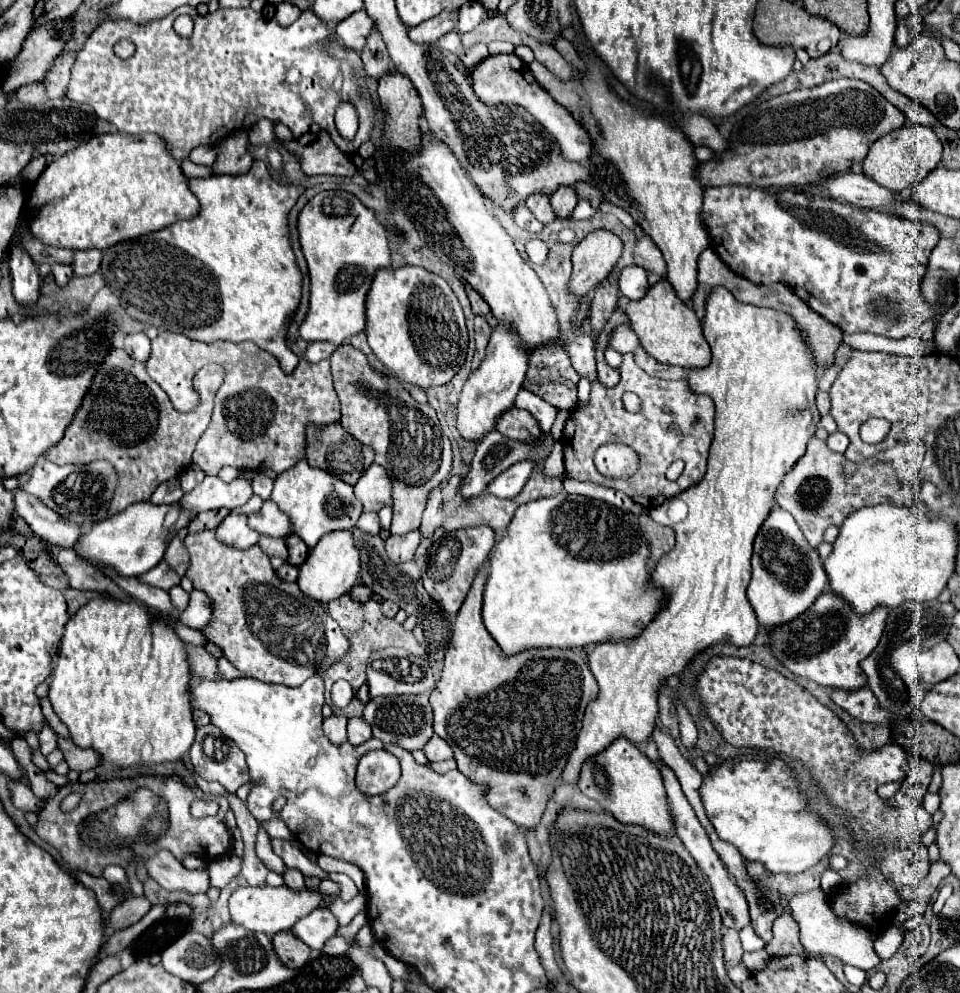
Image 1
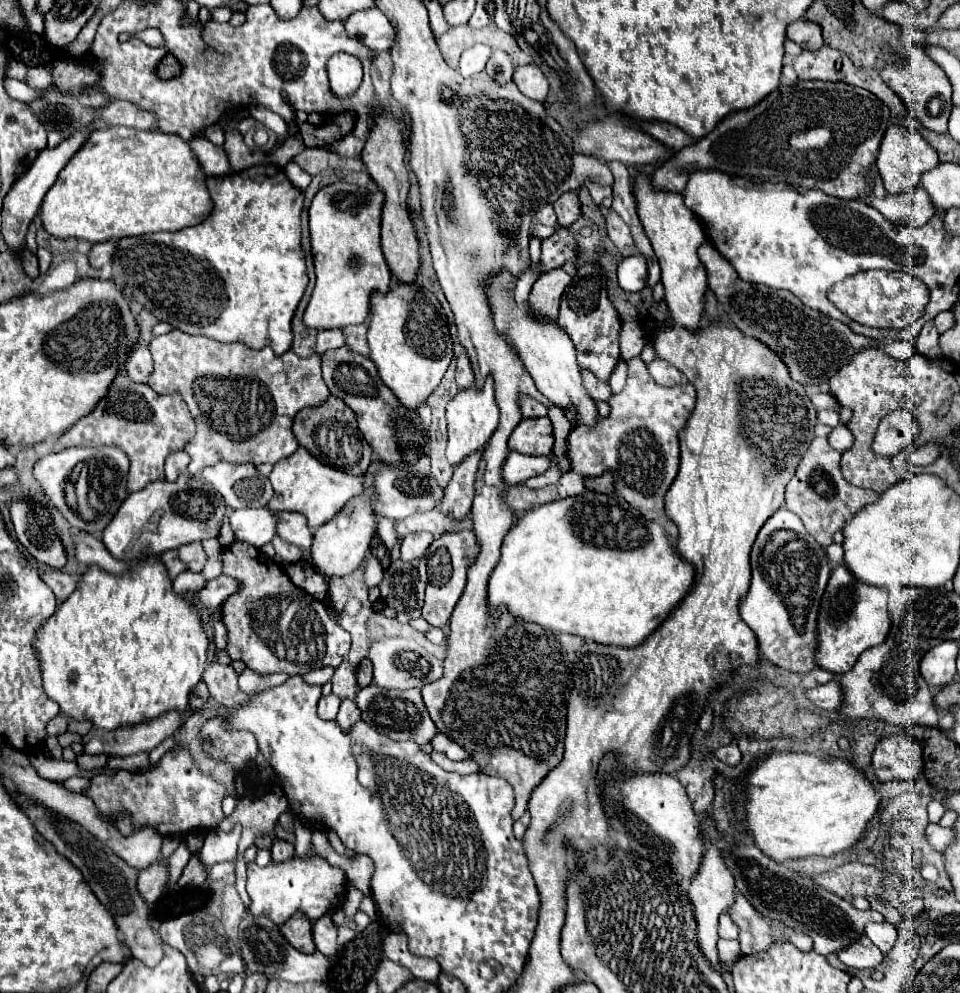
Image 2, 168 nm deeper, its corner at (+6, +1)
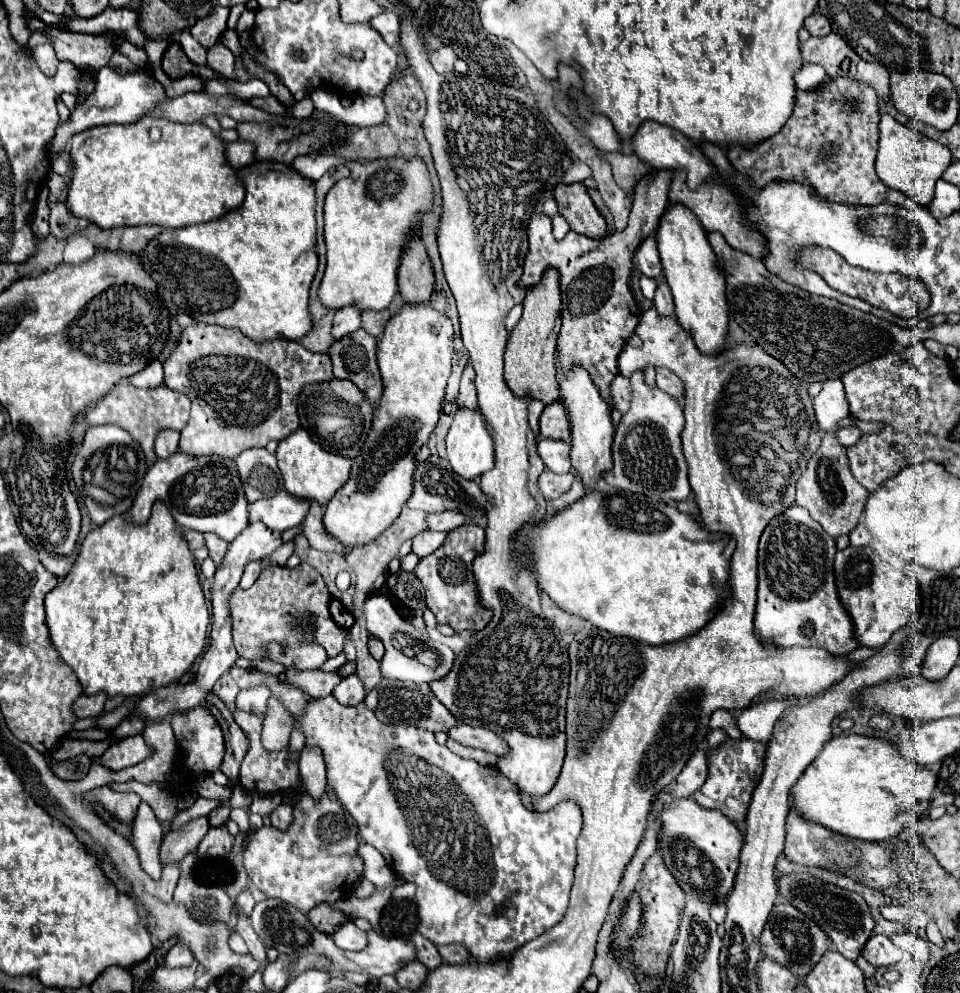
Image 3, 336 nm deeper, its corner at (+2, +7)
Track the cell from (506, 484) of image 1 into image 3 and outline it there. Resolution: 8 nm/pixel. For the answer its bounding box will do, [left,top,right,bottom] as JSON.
[538,438,570,472]

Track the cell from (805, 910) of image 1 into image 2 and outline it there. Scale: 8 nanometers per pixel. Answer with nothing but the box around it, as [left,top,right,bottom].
[836,934,884,970]

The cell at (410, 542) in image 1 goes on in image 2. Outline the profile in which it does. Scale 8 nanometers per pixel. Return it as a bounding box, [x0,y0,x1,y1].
[400,532,434,562]

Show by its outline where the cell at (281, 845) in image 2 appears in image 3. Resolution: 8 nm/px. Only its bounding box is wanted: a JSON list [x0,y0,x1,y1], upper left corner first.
[270,804,292,828]

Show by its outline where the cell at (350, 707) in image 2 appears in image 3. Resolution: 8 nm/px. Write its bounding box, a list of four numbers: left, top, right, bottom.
[332,674,366,704]

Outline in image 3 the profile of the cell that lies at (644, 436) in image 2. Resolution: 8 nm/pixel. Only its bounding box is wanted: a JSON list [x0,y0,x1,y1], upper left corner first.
[604,372,690,502]

